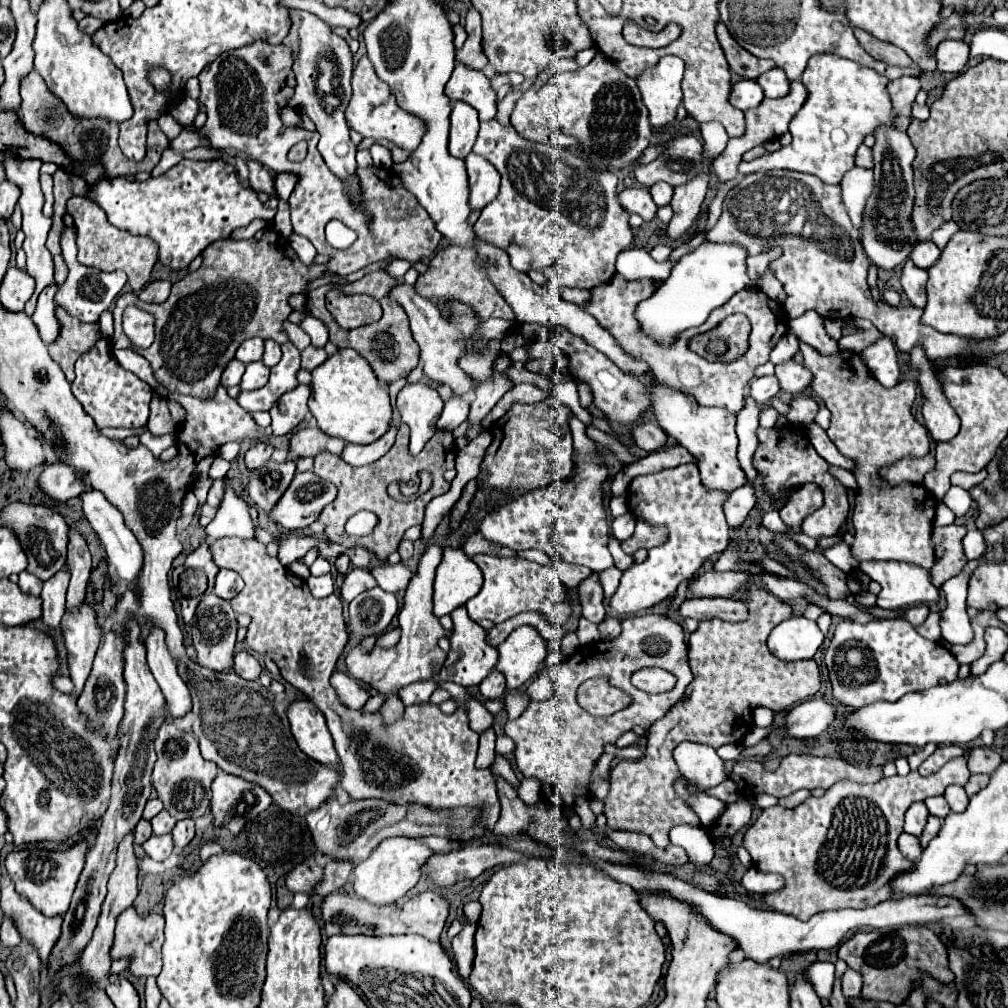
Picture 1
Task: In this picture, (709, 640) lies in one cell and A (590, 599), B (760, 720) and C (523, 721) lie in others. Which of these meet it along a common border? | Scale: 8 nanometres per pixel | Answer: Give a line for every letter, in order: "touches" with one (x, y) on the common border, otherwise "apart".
A: apart
B: touches (760, 706)
C: touches (684, 690)

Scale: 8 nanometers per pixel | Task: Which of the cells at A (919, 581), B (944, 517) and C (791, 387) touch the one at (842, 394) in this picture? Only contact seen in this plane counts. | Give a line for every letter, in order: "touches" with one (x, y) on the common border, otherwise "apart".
A: touches (896, 560)
B: touches (935, 512)
C: touches (809, 372)

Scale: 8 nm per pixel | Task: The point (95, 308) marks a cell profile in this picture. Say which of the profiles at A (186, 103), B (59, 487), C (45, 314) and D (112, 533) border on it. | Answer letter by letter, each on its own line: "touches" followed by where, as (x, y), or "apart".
A: apart
B: apart
C: touches (54, 294)
D: apart

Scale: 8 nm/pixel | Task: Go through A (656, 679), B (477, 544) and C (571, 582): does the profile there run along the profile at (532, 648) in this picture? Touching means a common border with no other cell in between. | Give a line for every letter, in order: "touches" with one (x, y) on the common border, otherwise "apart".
A: apart
B: apart
C: apart

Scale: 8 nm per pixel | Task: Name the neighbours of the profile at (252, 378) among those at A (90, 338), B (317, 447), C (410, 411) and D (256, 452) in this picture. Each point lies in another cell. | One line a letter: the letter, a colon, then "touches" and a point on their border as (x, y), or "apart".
A: apart
B: apart
C: apart
D: apart

